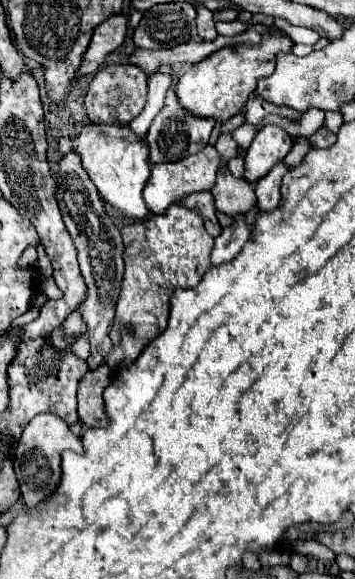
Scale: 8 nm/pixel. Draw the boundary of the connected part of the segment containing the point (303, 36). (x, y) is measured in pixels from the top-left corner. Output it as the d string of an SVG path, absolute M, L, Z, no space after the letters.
M281 18L274 19L274 25L277 25L281 31L285 31L295 43L307 43L307 45L315 45L319 41L319 35L311 29L303 29L303 27L293 27L289 25L287 20Z

